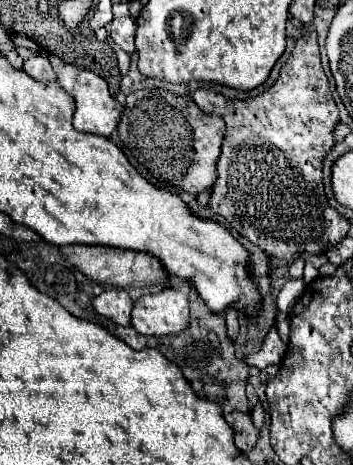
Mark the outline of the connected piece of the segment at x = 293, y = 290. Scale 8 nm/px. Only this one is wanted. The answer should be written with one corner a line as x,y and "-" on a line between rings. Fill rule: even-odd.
289,279
289,281
283,285
283,289
279,291
279,295
277,295
277,307
279,307
279,311
289,313
291,305
295,305
295,301
297,301
299,295
303,293
303,289
305,289
303,279

